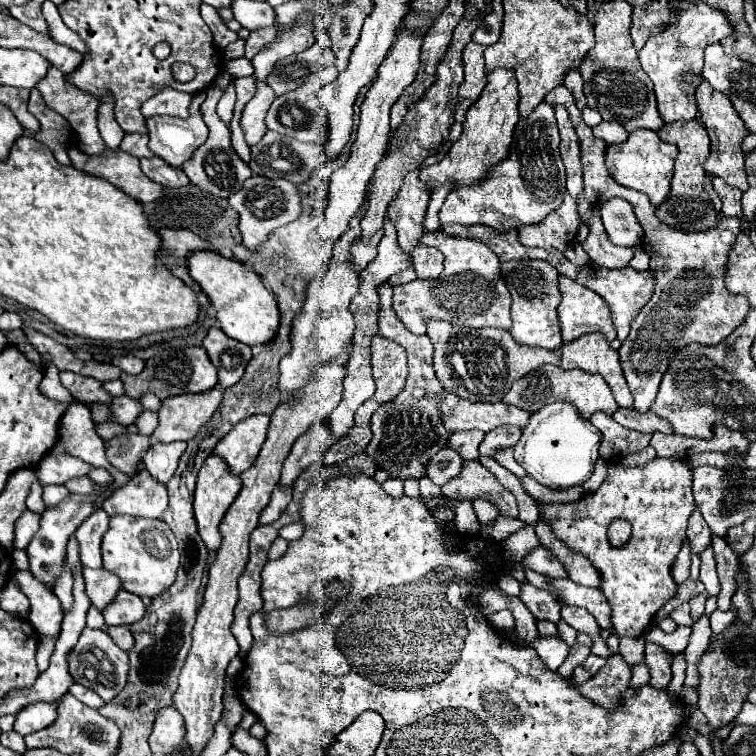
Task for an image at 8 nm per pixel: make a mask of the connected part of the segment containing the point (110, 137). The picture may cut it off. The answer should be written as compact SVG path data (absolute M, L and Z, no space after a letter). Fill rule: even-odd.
M109 96L99 106L99 132L101 132L107 148L111 148L111 150L117 150L121 138L125 136L125 132L113 118L113 100Z

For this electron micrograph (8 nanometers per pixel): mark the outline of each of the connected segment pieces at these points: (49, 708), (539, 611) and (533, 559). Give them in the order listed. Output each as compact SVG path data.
M37 702L37 704L27 704L15 720L13 730L19 732L21 736L27 736L31 732L43 730L49 724L53 724L53 720L57 718L57 704L45 704L45 702Z
M523 582L519 598L523 600L523 604L531 610L531 614L537 620L549 620L553 624L557 624L561 620L561 616L559 616L561 604L557 600L553 600L553 596L549 592L539 590L539 588L531 586L529 582Z
M533 548L523 560L523 568L533 568L533 571L539 574L545 574L549 578L565 578L565 568L561 562L547 550L547 548Z

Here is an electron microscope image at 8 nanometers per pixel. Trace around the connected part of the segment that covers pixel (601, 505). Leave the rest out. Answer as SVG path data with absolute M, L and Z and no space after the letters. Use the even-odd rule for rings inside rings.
M655 458L643 468L639 466L623 466L623 464L613 464L609 466L609 474L599 486L597 492L585 494L577 502L569 504L539 504L539 514L545 524L549 524L553 536L557 540L563 540L573 552L587 556L587 560L593 564L593 568L601 576L601 590L611 606L611 622L613 628L619 636L631 636L637 638L641 636L657 610L669 602L675 592L677 584L673 580L671 568L675 564L677 552L681 548L681 542L685 538L687 530L687 520L691 512L695 510L694 497L692 493L693 472L687 468L681 460L677 458ZM613 518L625 518L633 524L631 538L625 546L615 548L607 540L607 526Z

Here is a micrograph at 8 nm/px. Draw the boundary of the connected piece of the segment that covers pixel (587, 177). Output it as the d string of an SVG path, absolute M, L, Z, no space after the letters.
M561 84L545 96L545 102L565 104L569 118L573 122L573 128L579 136L583 180L585 180L581 198L587 200L593 208L599 208L601 204L605 204L615 196L627 200L629 204L633 204L635 216L645 232L643 250L651 256L651 268L657 276L657 284L651 300L641 308L641 312L633 320L627 340L619 348L619 360L635 400L635 410L647 412L651 402L655 400L659 382L665 370L669 368L671 354L677 348L685 348L685 344L691 344L691 342L699 342L703 346L717 346L737 328L737 324L745 320L747 312L751 310L749 302L743 296L733 296L725 288L729 248L733 246L733 240L741 230L741 222L737 218L721 216L715 228L709 228L705 232L689 232L689 234L673 230L671 226L665 226L663 222L657 220L655 208L649 204L649 198L643 192L623 188L609 176L605 168L607 144L603 140L597 140L591 128L583 122L581 112L575 106L573 94Z

